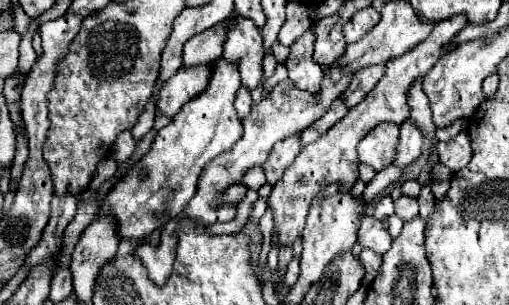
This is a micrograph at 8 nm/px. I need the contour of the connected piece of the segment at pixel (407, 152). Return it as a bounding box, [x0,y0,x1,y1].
[392,120,424,170]

